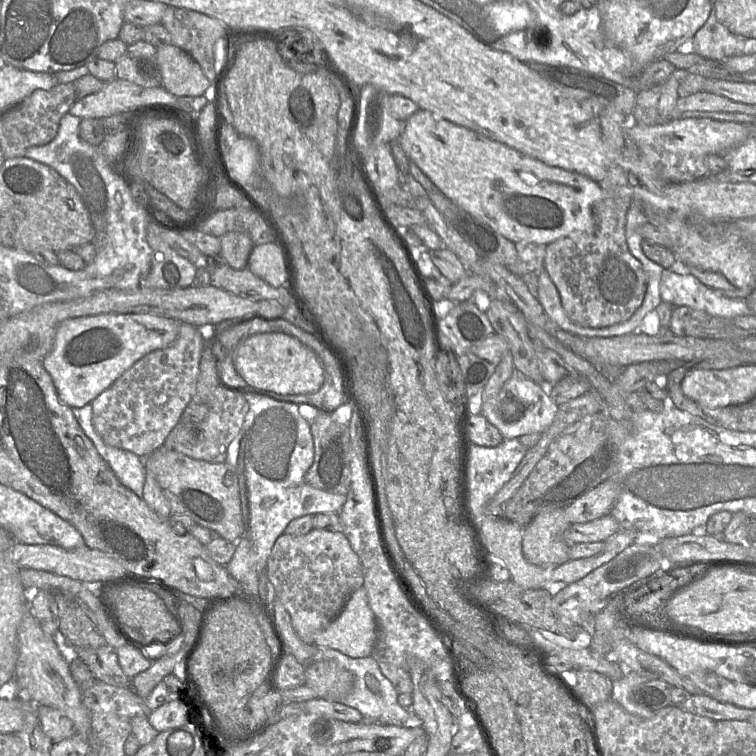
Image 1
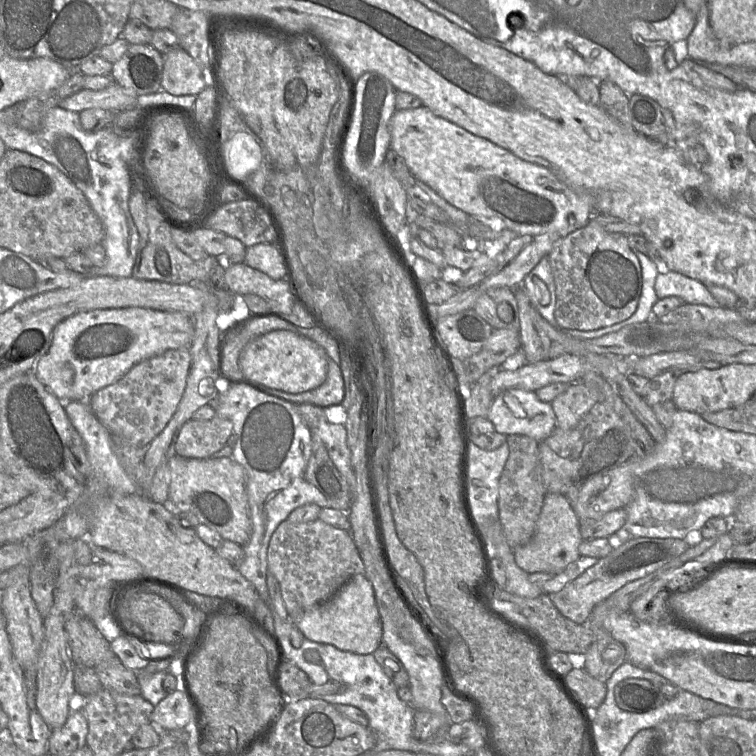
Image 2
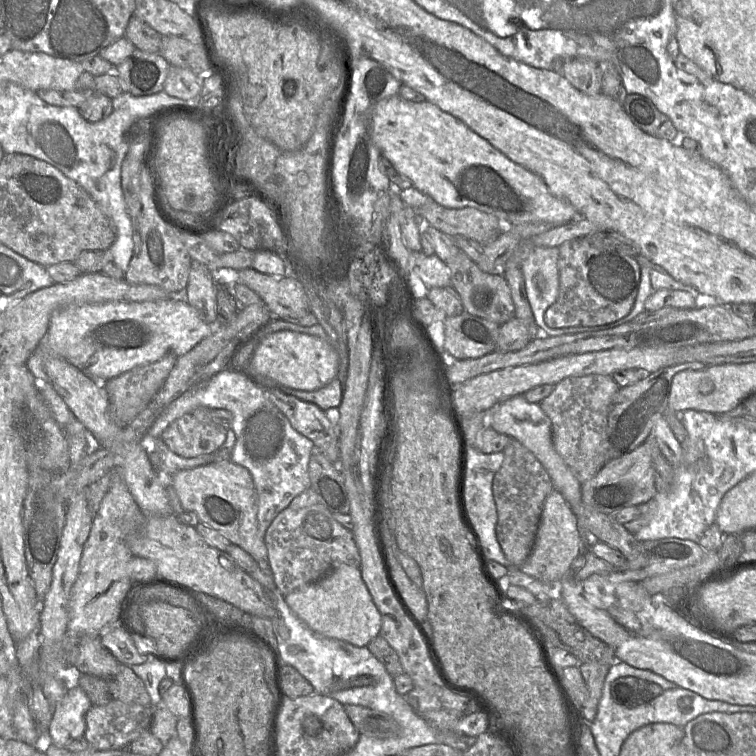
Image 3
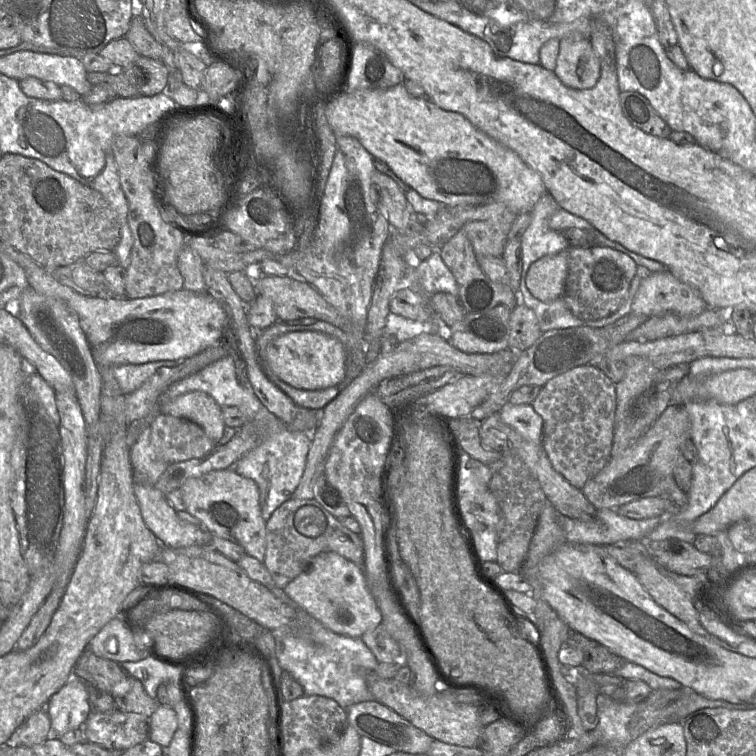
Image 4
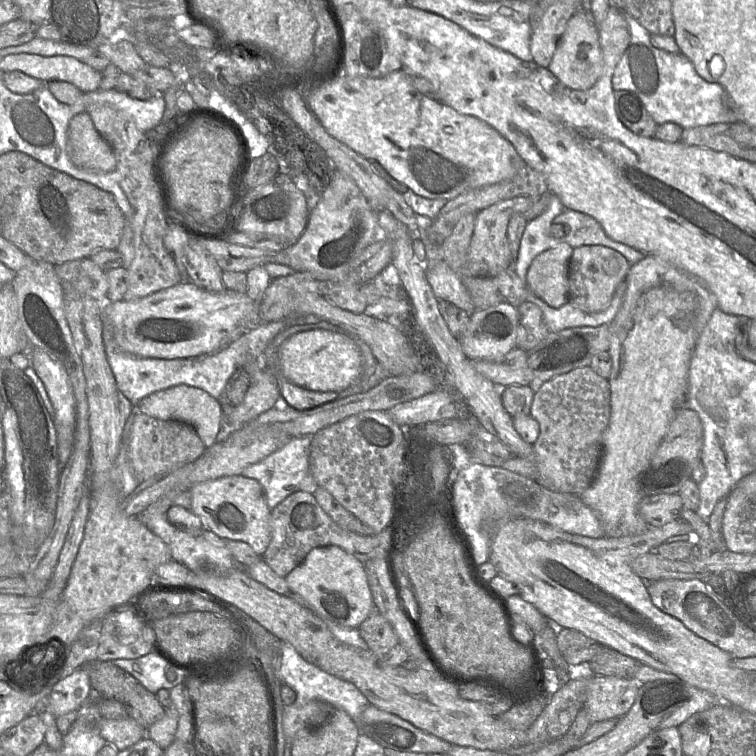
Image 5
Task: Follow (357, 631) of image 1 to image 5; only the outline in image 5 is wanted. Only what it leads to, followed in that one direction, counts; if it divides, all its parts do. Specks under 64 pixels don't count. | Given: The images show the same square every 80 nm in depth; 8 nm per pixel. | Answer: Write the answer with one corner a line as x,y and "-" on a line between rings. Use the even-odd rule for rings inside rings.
338,546
312,549
285,579
290,591
304,598
324,622
358,628
375,610
364,564

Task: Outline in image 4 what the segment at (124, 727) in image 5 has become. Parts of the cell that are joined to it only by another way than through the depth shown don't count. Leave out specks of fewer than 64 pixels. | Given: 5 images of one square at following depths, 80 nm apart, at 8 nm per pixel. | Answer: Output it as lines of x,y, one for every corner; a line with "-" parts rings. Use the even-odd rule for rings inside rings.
119,709
91,711
84,723
84,733
90,743
123,752
149,738
149,718

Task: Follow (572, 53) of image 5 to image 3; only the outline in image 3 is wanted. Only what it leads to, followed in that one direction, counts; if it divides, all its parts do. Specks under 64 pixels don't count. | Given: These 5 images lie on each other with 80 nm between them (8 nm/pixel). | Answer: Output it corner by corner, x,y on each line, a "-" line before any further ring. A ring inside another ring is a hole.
574,58
561,62
561,74
577,90
587,95
601,93
601,79
598,63

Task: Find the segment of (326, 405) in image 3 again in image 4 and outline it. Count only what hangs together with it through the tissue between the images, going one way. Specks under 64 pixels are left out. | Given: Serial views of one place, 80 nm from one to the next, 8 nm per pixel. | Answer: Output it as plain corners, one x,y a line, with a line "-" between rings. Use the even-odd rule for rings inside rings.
261,363
269,380
288,395
296,405
304,408
323,410
340,393
340,387
333,386
321,390
304,390
295,388
282,381
272,372
267,363

